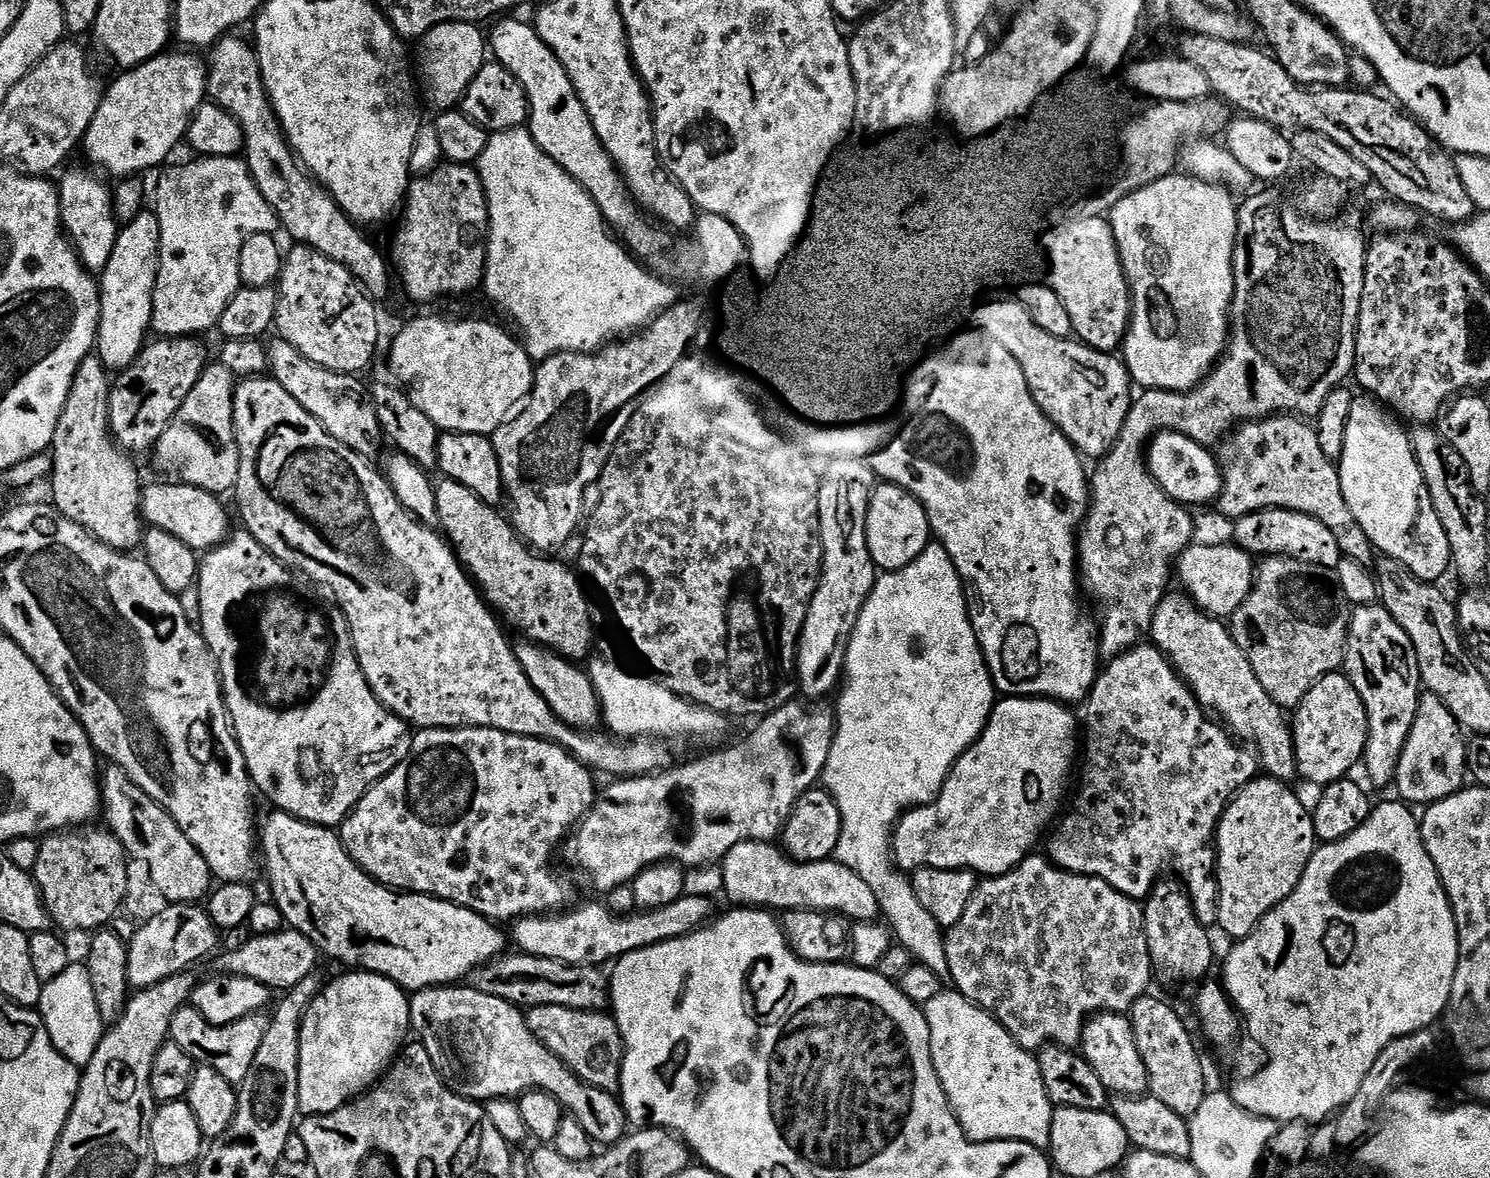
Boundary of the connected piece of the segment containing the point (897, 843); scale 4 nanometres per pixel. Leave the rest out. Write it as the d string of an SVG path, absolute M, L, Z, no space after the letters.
M1027 696L1001 699L992 709L992 716L980 739L958 758L935 800L927 806L917 806L900 817L892 833L895 863L901 869L909 870L963 868L981 877L991 878L1004 876L1027 860L1040 835L1042 840L1046 829L1057 819L1056 807L1064 800L1068 779L1074 776L1072 763L1078 760L1078 720L1068 712L1071 711L1059 700Z

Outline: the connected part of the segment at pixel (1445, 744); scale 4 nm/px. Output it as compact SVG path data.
M1425 691L1418 702L1410 738L1406 738L1396 767L1394 789L1400 795L1397 797L1409 806L1427 806L1442 802L1461 791L1470 776L1467 752L1465 733L1446 702L1432 692Z

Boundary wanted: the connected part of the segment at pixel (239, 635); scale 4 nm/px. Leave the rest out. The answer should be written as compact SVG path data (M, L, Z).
M233 535L223 544L211 549L208 557L203 557L198 577L200 589L200 618L198 627L204 633L204 640L208 649L215 654L216 666L220 669L220 679L224 686L224 701L228 707L228 716L232 719L232 730L236 734L236 741L240 743L242 754L246 758L248 775L257 793L260 792L281 812L288 812L308 824L323 824L325 826L339 826L350 815L353 808L359 804L373 784L395 770L399 764L405 763L413 755L413 729L395 716L391 710L382 704L368 685L364 667L356 657L356 644L352 640L352 633L348 626L348 619L339 610L323 612L312 604L307 604L302 597L296 596L300 588L296 585L297 573L291 568L285 568L281 560L276 560L252 536Z

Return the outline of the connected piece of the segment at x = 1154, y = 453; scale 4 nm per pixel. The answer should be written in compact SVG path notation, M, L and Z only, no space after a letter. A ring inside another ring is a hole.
M1161 432L1155 435L1146 449L1148 471L1152 473L1169 500L1177 504L1208 504L1219 501L1224 490L1224 473L1219 459L1211 456L1205 445L1186 438L1186 434Z

